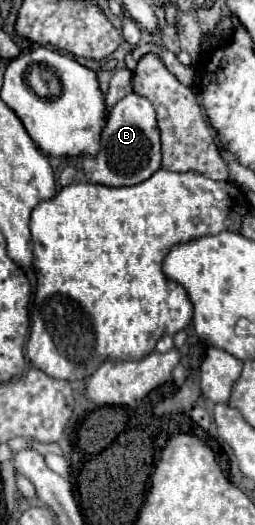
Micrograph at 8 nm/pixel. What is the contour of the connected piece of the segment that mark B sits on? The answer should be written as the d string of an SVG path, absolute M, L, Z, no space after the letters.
M128 94L110 112L102 130L98 154L86 154L82 158L82 172L94 184L104 186L134 186L148 180L162 166L162 142L156 124L156 112L148 98L140 94Z

